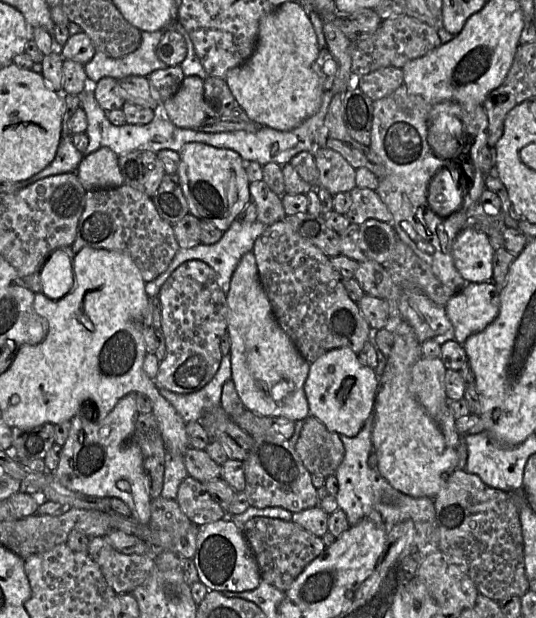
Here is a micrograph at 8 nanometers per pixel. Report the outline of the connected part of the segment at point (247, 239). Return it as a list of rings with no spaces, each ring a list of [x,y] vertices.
[[[239,218],[234,220],[231,226],[224,232],[221,239],[215,244],[199,244],[192,248],[180,248],[172,259],[167,269],[156,279],[146,282],[145,291],[149,297],[157,296],[164,282],[182,263],[189,260],[201,260],[212,267],[218,274],[218,284],[226,294],[230,289],[231,278],[241,258],[249,251],[252,251],[256,239],[267,229],[267,225],[259,220],[253,223],[241,221]]]

